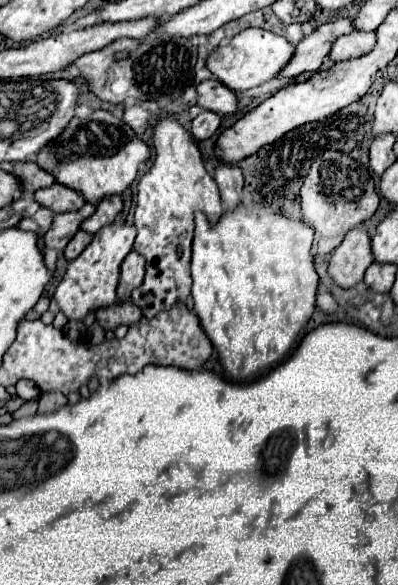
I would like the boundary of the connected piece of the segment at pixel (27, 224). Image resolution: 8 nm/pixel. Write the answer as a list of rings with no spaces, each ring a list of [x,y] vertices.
[[[26,217],[26,219],[22,219],[18,227],[20,227],[20,229],[24,229],[24,231],[34,231],[34,233],[38,233],[38,249],[40,249],[40,251],[44,251],[44,243],[42,243],[44,233],[42,233],[42,229],[40,229],[32,219],[28,219],[28,217]]]

